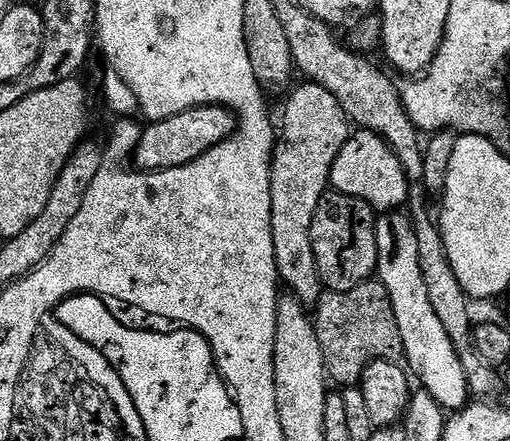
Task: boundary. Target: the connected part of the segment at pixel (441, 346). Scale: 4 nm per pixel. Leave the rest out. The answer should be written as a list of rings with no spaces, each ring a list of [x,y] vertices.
[[[387,211],[376,218],[378,267],[377,279],[389,292],[400,328],[406,364],[420,386],[427,389],[445,411],[458,411],[468,404],[467,380],[461,367],[460,357],[445,332],[441,319],[437,317],[429,302],[425,279],[422,278],[418,258],[417,235],[408,214],[401,211]]]

